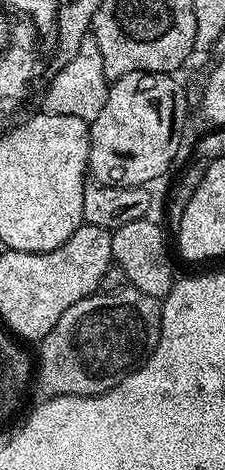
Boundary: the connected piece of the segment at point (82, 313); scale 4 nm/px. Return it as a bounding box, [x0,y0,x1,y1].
[37,288,163,399]

